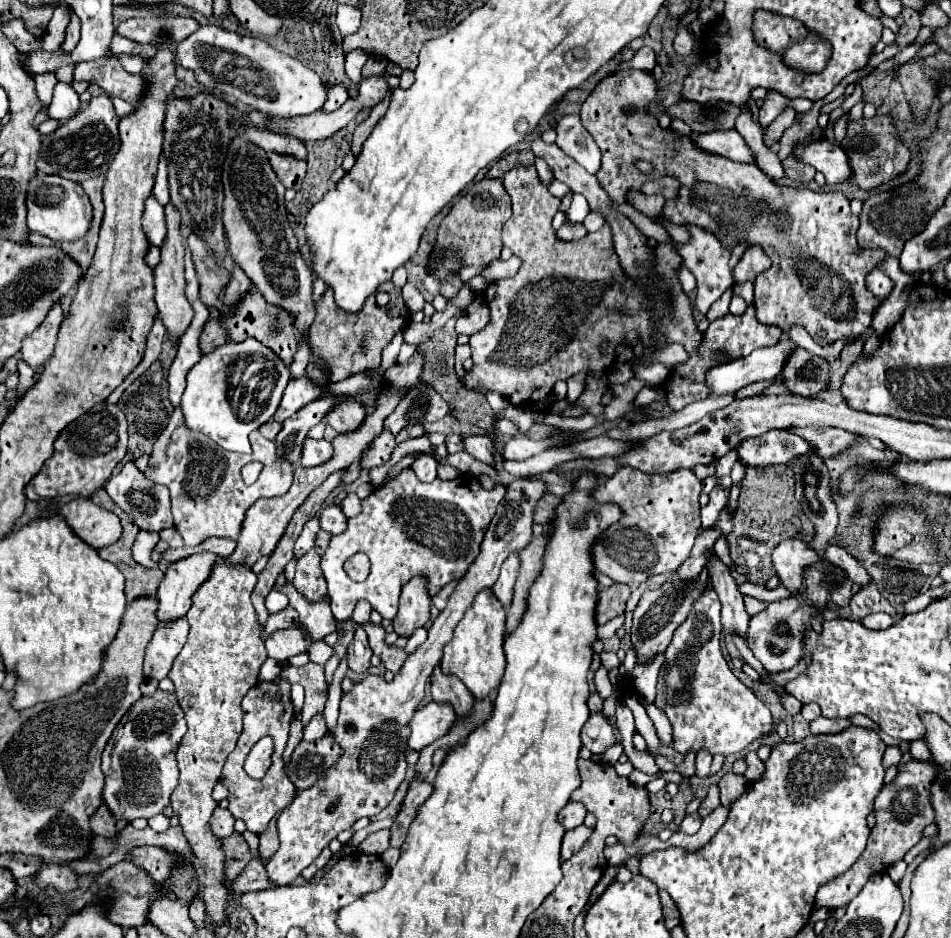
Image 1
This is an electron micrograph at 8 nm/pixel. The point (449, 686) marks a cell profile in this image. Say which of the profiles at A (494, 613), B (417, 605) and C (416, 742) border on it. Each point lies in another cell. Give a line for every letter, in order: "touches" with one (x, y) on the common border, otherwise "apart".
A: touches (459, 679)
B: apart
C: touches (447, 705)

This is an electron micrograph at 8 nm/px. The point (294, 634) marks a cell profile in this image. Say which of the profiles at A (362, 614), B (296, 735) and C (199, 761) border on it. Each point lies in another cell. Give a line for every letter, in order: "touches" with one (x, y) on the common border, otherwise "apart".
A: apart
B: apart
C: touches (265, 649)

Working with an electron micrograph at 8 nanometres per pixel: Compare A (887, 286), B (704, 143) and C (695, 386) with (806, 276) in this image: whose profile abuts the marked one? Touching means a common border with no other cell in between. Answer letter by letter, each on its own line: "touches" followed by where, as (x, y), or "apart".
A: touches (867, 286)
B: touches (719, 154)
C: touches (767, 323)

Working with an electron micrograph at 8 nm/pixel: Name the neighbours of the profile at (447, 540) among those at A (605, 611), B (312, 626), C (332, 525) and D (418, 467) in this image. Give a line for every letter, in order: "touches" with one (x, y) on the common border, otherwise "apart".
A: apart
B: touches (332, 612)
C: touches (342, 531)
D: touches (418, 478)

